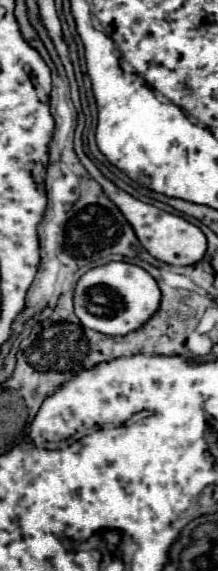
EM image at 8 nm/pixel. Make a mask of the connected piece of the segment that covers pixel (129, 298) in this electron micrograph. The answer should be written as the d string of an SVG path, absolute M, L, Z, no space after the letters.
M110 261L86 271L74 289L74 313L88 329L104 335L126 335L142 327L160 305L160 289L150 273L126 261Z

